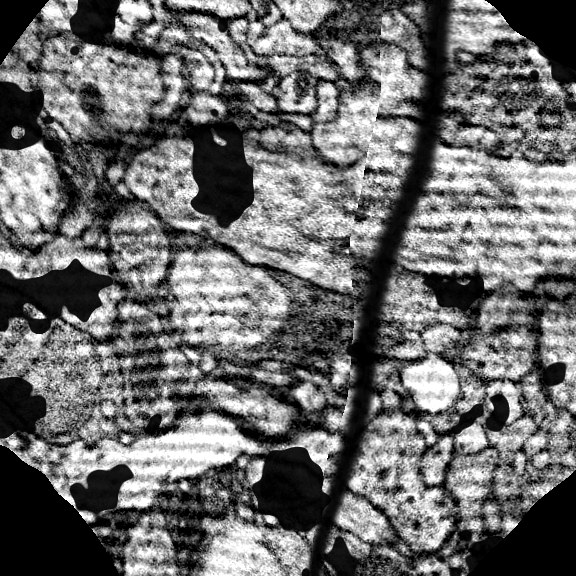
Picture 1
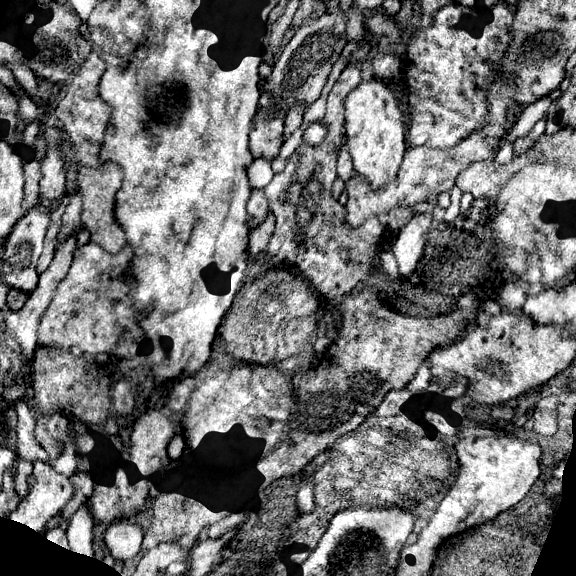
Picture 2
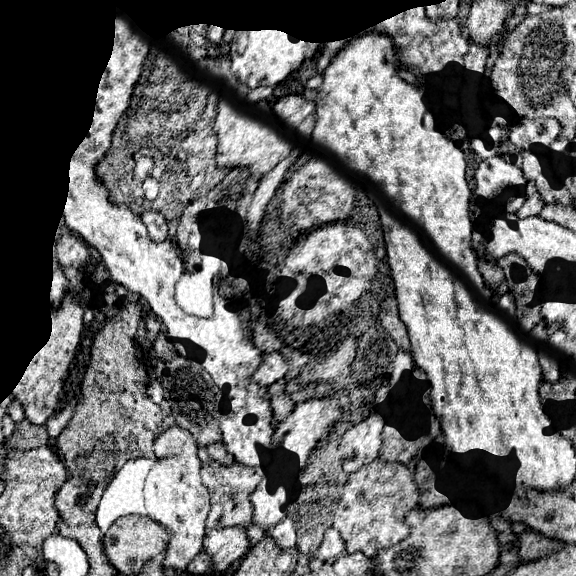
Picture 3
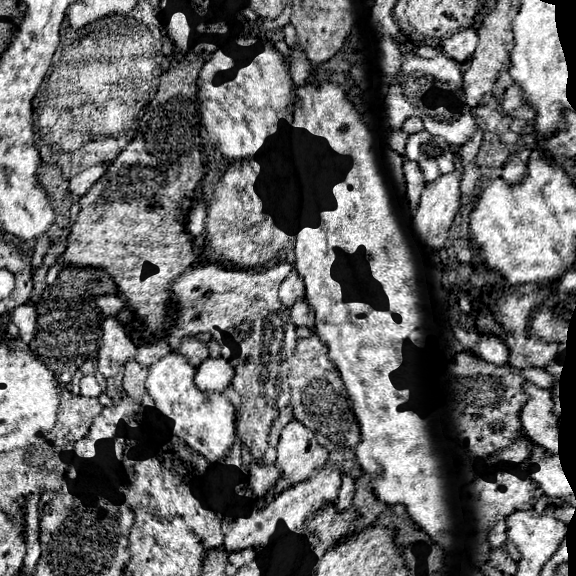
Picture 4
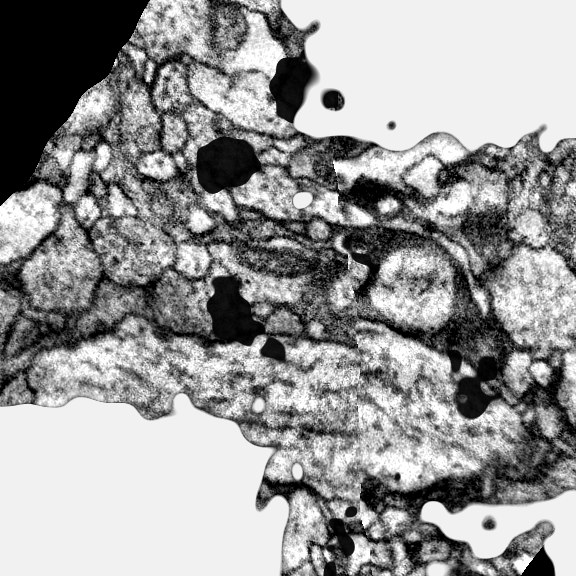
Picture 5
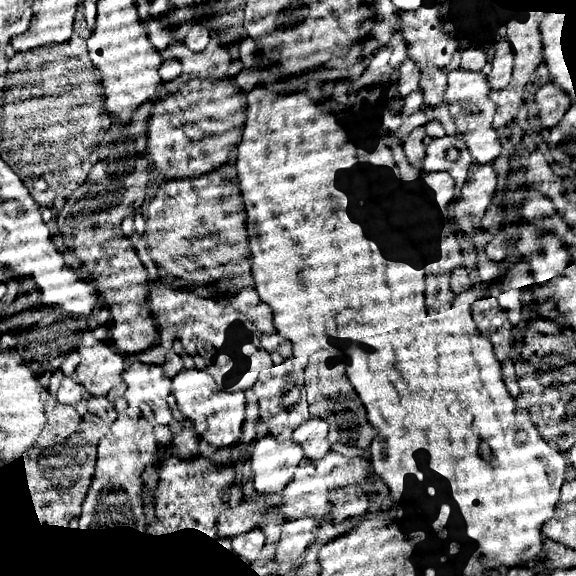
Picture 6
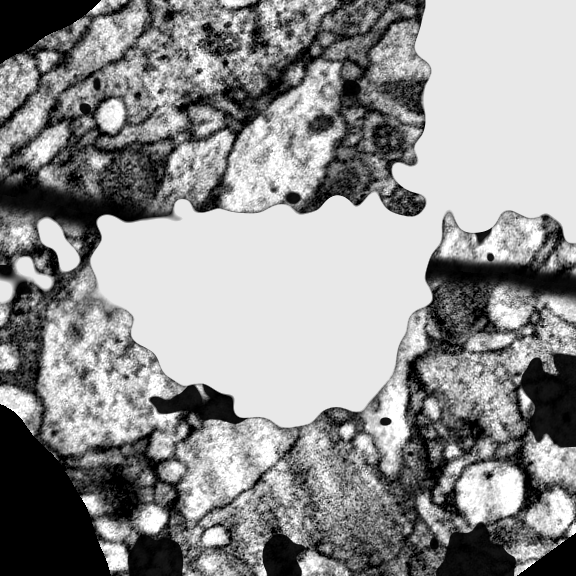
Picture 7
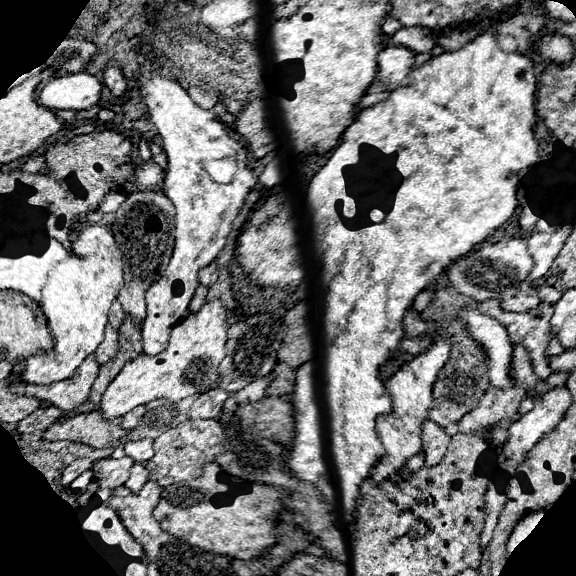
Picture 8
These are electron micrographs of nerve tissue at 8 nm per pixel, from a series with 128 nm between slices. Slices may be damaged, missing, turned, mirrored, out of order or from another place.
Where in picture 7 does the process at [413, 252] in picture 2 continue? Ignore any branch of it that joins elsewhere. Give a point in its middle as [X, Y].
[458, 311]

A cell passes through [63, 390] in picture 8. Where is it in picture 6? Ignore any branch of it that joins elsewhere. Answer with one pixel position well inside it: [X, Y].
[232, 524]

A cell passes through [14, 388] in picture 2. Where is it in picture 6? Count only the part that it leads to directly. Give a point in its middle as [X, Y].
[467, 94]

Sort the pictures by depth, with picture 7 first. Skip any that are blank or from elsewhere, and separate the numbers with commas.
7, 8, 3, 5, 1, 6, 4, 2

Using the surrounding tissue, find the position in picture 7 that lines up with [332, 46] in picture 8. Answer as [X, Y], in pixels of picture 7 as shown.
[198, 474]

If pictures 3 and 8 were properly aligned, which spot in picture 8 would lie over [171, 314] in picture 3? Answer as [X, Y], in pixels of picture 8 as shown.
[175, 157]

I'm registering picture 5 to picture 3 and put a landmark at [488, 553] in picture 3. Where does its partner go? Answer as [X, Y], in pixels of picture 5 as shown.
[41, 308]

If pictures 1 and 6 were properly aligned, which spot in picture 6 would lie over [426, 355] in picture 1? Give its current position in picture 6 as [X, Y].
[293, 440]

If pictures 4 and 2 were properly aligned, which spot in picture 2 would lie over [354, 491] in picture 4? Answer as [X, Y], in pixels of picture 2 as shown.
[280, 1]

